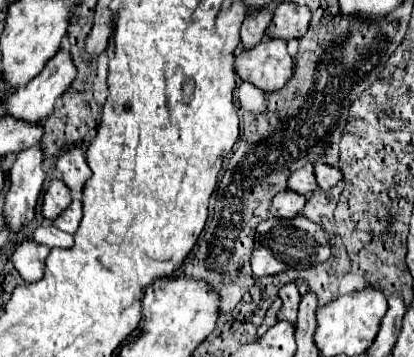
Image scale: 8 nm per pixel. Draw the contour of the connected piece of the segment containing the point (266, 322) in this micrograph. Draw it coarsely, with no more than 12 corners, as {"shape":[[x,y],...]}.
{"shape":[[277,297],[257,331],[261,337],[271,325],[277,323],[281,299]]}

